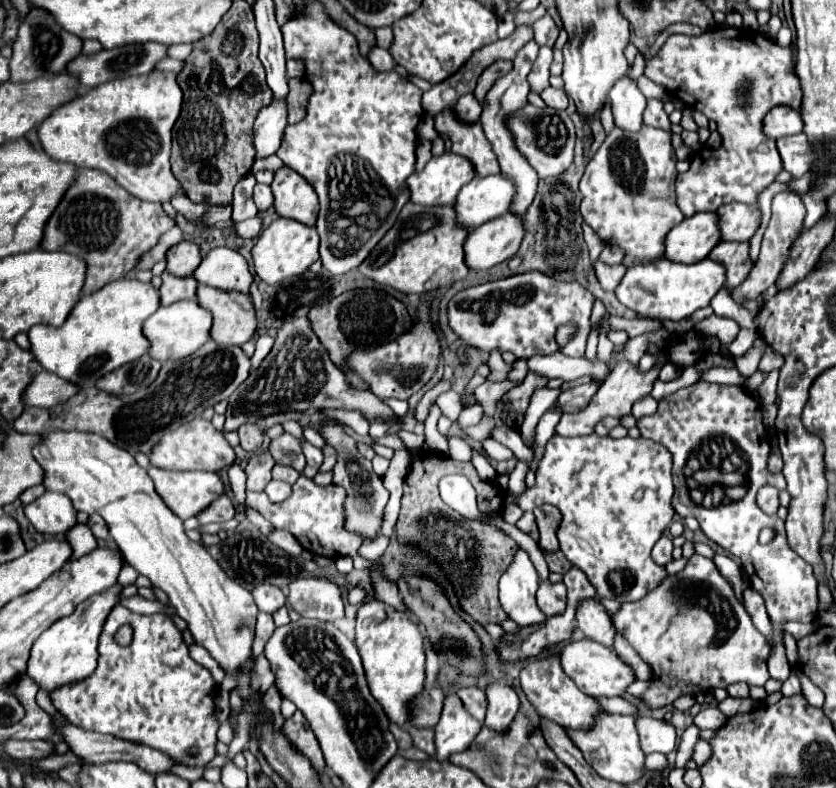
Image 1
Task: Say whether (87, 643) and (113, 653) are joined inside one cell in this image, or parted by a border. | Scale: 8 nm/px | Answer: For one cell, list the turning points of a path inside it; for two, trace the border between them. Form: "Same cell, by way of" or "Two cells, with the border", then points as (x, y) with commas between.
Two cells, with the border (76, 681), (82, 681), (82, 679), (88, 678), (97, 667), (99, 638), (104, 623), (107, 621), (107, 616), (109, 616), (111, 610)

